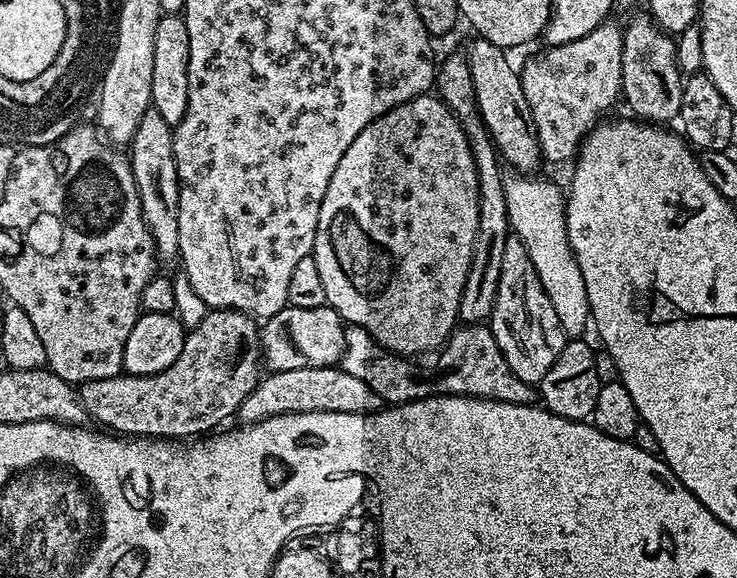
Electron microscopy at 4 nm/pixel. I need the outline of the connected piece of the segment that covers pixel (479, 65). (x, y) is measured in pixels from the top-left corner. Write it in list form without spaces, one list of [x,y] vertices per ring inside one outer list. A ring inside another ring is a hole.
[[[473,39],[473,44],[466,49],[470,78],[474,82],[476,95],[476,111],[479,112],[485,128],[488,129],[499,151],[513,160],[517,169],[532,174],[542,164],[540,142],[534,114],[530,114],[530,102],[526,102],[526,94],[522,94],[522,82],[517,65],[508,61],[509,53],[505,49],[494,46],[489,40]]]

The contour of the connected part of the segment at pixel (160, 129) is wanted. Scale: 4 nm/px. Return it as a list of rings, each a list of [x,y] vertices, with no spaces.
[[[150,106],[142,114],[142,120],[138,122],[138,130],[134,130],[134,138],[130,145],[132,173],[140,195],[140,212],[144,215],[146,226],[156,244],[157,257],[161,261],[175,261],[180,255],[178,210],[181,186],[174,162],[173,131],[173,125],[168,124],[166,118],[162,118],[162,114],[158,114],[158,110]]]

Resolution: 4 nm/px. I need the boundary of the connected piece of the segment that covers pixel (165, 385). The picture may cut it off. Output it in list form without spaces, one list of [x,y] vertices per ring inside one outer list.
[[[217,308],[205,313],[197,322],[196,329],[193,332],[191,329],[185,335],[182,354],[178,354],[174,366],[166,366],[166,370],[158,374],[121,374],[114,378],[98,378],[79,385],[80,401],[89,417],[100,423],[97,425],[116,434],[153,438],[199,438],[219,429],[223,420],[235,417],[242,402],[246,402],[246,398],[256,389],[262,376],[260,328],[248,313],[236,312],[233,308]]]

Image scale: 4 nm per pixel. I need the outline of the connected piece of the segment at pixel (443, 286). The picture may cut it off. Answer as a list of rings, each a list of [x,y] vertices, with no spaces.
[[[439,95],[415,96],[410,102],[399,104],[394,110],[370,122],[370,126],[366,126],[366,130],[362,130],[362,134],[350,142],[350,150],[342,154],[342,162],[338,162],[334,178],[330,178],[330,186],[326,186],[322,206],[318,210],[318,226],[311,256],[314,262],[318,262],[318,275],[322,278],[322,287],[326,289],[327,307],[333,308],[345,325],[362,326],[362,330],[366,330],[383,348],[397,352],[399,356],[420,358],[443,348],[448,337],[456,331],[460,320],[462,290],[466,286],[466,274],[470,274],[470,260],[478,234],[479,205],[478,174],[468,145],[468,136],[459,118],[448,109]]]

